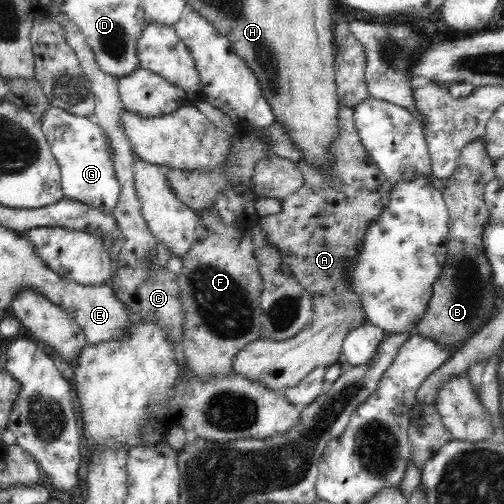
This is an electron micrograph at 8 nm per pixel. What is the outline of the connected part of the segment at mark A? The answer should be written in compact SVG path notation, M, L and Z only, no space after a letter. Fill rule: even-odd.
M340 105L337 118L337 135L332 139L329 150L331 157L329 165L323 170L316 169L312 163L308 163L302 155L302 151L292 143L288 129L274 121L272 126L257 129L258 137L268 137L270 152L282 158L287 158L296 163L298 170L304 177L304 184L290 196L286 196L282 203L282 212L270 216L261 217L260 229L264 231L268 241L280 250L282 263L291 269L292 275L310 294L314 318L308 322L296 336L286 340L274 341L260 338L249 342L236 354L233 364L233 372L240 374L250 381L260 381L266 388L282 391L288 387L296 386L306 375L312 373L314 368L324 366L328 368L336 365L342 351L342 343L349 330L363 325L367 316L362 310L358 295L350 293L350 285L347 284L346 268L356 260L358 249L364 244L364 234L368 230L368 223L379 218L381 210L388 204L389 192L393 182L384 176L372 157L366 152L355 129L353 109Z

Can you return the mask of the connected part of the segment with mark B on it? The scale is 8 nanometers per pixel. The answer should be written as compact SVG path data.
M483 139L469 142L461 150L456 168L450 178L446 178L442 196L450 215L450 231L447 241L446 261L442 274L436 279L432 298L426 307L424 316L416 324L415 332L426 338L434 339L438 345L452 345L460 348L467 340L470 340L478 332L486 321L490 320L492 312L496 310L496 293L492 289L492 268L484 255L483 233L489 221L489 210L484 200L486 184L496 179L495 161L486 152Z

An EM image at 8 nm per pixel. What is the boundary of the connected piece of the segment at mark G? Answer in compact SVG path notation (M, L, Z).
M50 104L44 109L38 121L47 138L51 153L58 161L65 197L112 213L118 202L121 188L112 157L107 151L105 134L100 126L86 115L74 115Z

